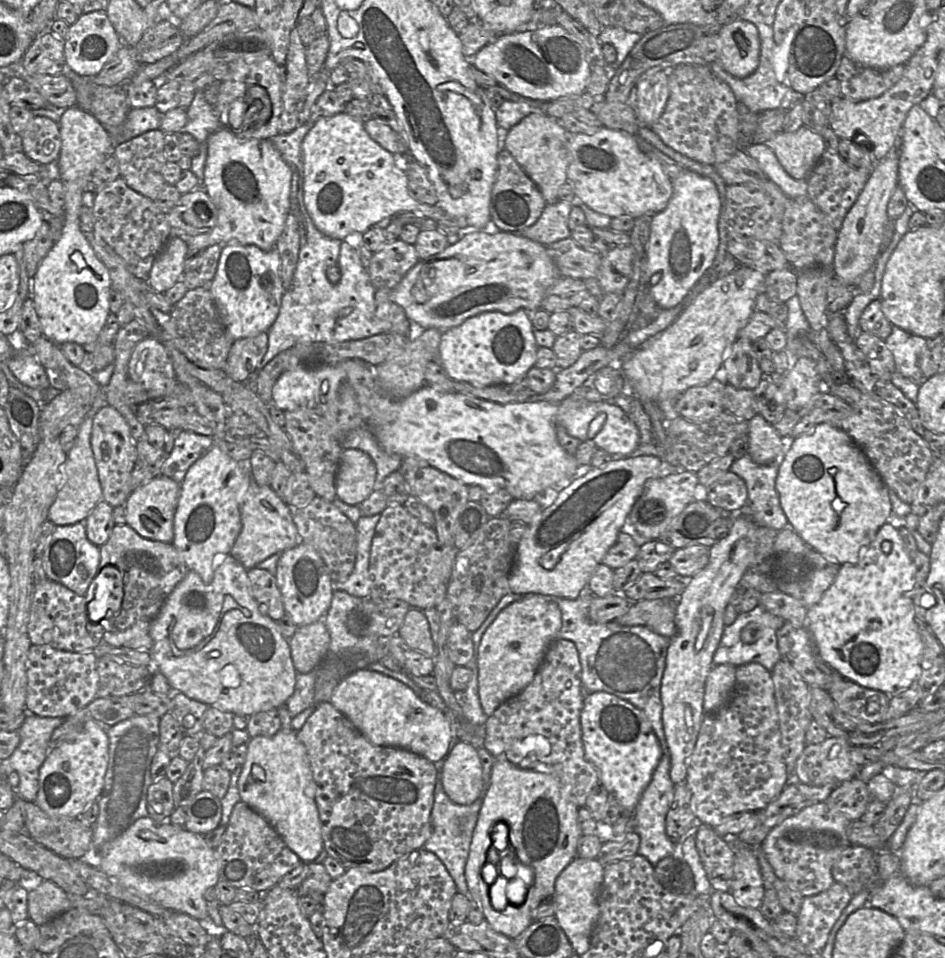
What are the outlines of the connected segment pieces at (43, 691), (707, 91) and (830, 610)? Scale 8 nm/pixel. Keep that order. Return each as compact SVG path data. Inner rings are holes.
M32 644L27 668L27 709L41 717L67 717L86 707L97 696L97 663L94 651L69 652Z
M683 64L668 72L669 98L664 113L657 122L648 126L676 152L697 162L714 165L728 161L742 148L737 100L730 87L719 79L709 65Z
M889 522L883 524L879 528L874 540L862 551L858 562L855 564L844 563L840 565L834 581L824 592L820 601L807 610L808 632L811 634L812 641L817 647L822 659L845 678L861 686L883 691L888 695L900 692L917 682L921 673L921 661L924 658L924 643L915 621L914 602L912 600L912 589L916 581L915 565L905 550L903 540L898 530L899 529L895 528Z

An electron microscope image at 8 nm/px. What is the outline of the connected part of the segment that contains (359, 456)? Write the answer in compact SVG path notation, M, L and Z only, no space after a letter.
M344 449L335 487L338 499L359 506L376 488L376 466L372 458L359 449Z

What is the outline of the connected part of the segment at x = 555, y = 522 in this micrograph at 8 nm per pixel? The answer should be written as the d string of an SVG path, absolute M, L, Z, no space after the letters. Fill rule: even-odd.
M653 455L623 457L602 468L588 468L586 474L561 490L554 503L543 509L527 525L525 534L516 546L516 558L509 576L510 592L521 596L534 593L576 599L626 526L629 513L642 494L645 483L649 479L659 478L661 463L662 460Z

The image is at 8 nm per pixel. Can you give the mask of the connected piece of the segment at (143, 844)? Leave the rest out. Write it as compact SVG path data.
M142 817L101 849L99 869L122 887L135 889L168 910L187 914L199 921L210 936L221 937L228 931L223 925L216 925L207 912L204 893L219 881L219 860L215 849L205 843L203 835L192 833L182 826L157 823L151 817Z

